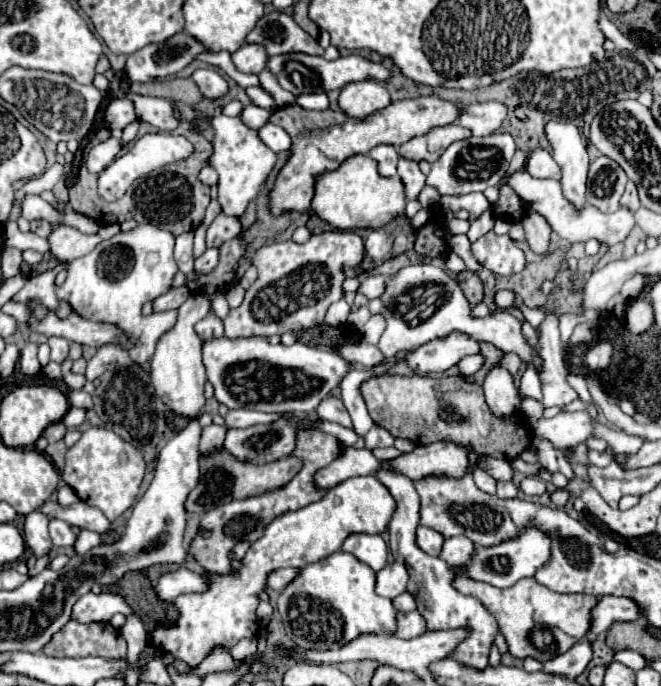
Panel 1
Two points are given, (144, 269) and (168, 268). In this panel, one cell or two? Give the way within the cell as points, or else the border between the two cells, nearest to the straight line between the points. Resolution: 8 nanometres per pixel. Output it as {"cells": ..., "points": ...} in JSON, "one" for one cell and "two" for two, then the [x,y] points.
{"cells":"one","points":[[155,277]]}

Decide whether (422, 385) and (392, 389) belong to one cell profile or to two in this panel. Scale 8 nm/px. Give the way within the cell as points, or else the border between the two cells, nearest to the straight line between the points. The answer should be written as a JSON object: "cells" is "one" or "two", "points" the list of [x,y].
{"cells":"one","points":[[407,386]]}

